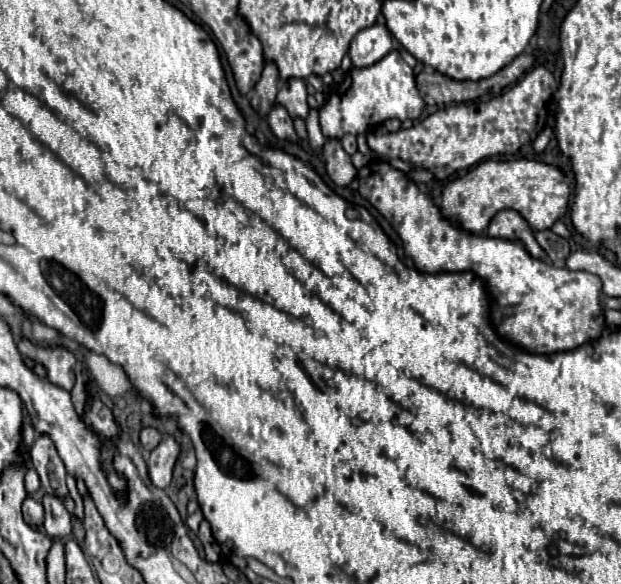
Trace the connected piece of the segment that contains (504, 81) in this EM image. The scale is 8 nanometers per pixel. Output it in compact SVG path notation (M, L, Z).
M518 55L510 65L506 65L496 75L482 81L454 81L438 71L434 71L432 79L420 87L420 93L428 105L448 105L448 103L466 103L476 101L484 95L496 95L510 83L514 83L530 65L532 55Z

